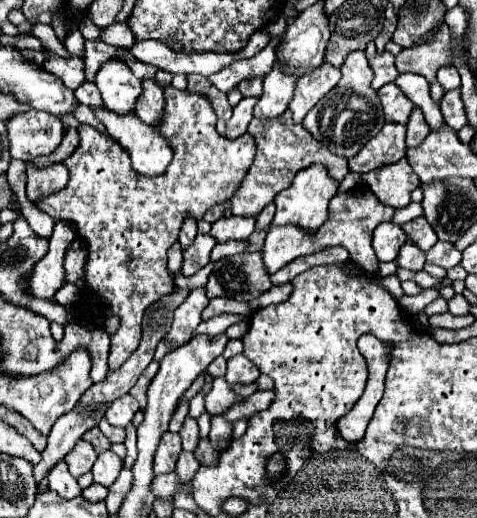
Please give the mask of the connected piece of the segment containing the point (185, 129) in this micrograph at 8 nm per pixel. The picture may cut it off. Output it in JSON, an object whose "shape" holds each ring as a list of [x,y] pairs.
{"shape":[[[167,86],[165,100],[163,120],[155,130],[169,140],[175,154],[163,176],[139,176],[131,168],[127,150],[83,124],[79,128],[79,148],[63,162],[71,174],[69,184],[61,192],[35,202],[53,220],[67,220],[89,244],[85,282],[93,294],[87,294],[89,300],[75,306],[75,318],[89,326],[105,322],[107,312],[121,318],[121,328],[111,336],[109,370],[121,368],[137,350],[145,308],[175,288],[167,270],[167,250],[177,242],[183,218],[193,214],[199,220],[211,206],[233,198],[257,152],[248,132],[235,140],[219,136],[215,130],[217,116],[207,98]]]}

